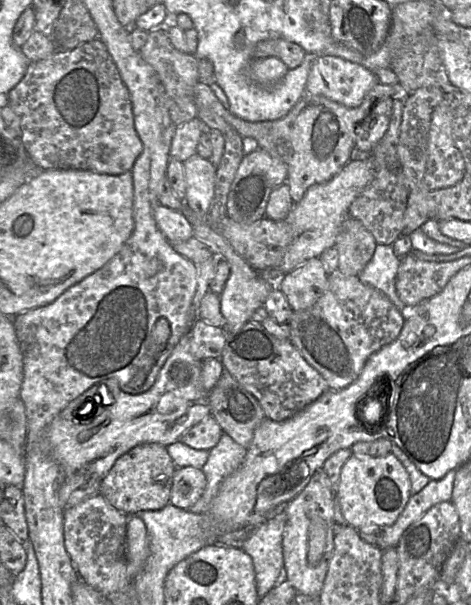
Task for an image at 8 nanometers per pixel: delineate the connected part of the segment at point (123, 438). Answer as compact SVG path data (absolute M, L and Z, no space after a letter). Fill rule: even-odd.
M190 332L185 333L158 373L156 368L153 386L142 393L124 392L117 381L108 379L93 385L71 401L50 423L46 431L50 453L67 474L87 471L104 479L115 462L132 448L145 443L169 446L180 440L182 435L210 414L209 391L202 383L202 361L190 350Z

